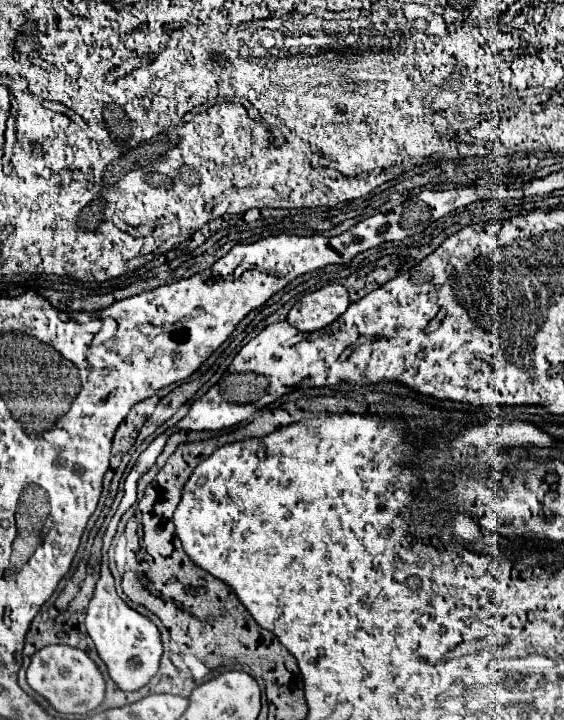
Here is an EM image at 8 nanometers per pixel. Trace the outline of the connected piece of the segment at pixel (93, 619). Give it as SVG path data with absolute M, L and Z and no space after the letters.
M114 526L108 530L106 534L106 542L102 548L102 568L100 568L100 580L96 584L94 596L88 604L86 610L86 628L90 638L96 644L98 656L102 658L102 662L108 666L108 674L110 678L122 688L122 690L138 690L142 686L146 686L150 682L150 678L158 672L160 666L160 656L162 656L162 636L160 630L156 628L156 624L146 618L144 614L132 610L118 594L114 588L114 578L108 570L108 544L114 536Z

